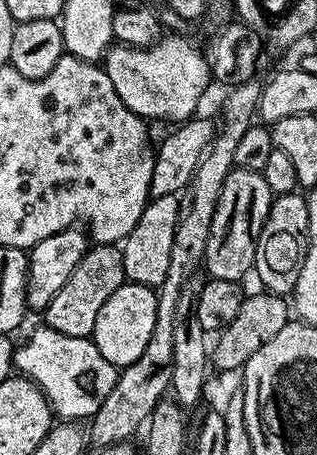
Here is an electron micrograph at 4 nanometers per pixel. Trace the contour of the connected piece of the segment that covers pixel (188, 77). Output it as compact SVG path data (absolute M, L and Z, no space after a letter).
M168 34L146 49L131 48L120 43L110 46L103 58L103 68L123 103L147 121L165 119L173 121L171 123L182 123L192 118L207 85L211 83L211 66L204 50L201 51L191 40L181 35Z

